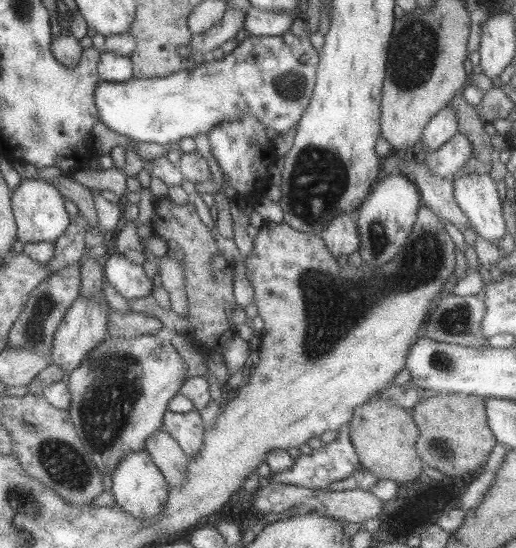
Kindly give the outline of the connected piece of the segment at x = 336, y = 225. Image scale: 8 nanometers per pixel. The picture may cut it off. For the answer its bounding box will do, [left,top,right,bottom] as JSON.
[319,213,359,256]

